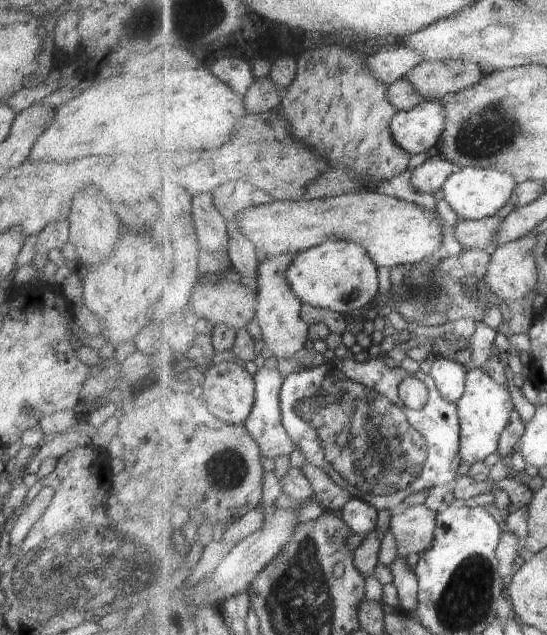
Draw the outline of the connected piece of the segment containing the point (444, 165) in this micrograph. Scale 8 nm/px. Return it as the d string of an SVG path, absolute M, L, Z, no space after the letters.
M433 153L424 164L413 171L411 184L420 193L434 195L443 190L444 184L461 170L460 166L448 161L442 154Z

